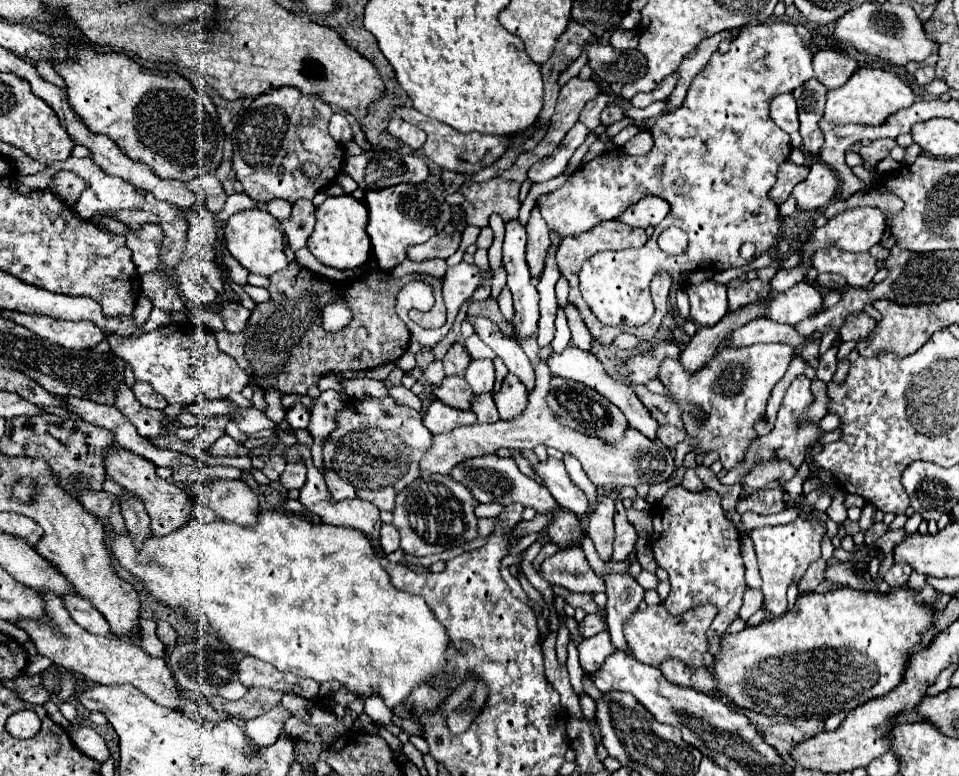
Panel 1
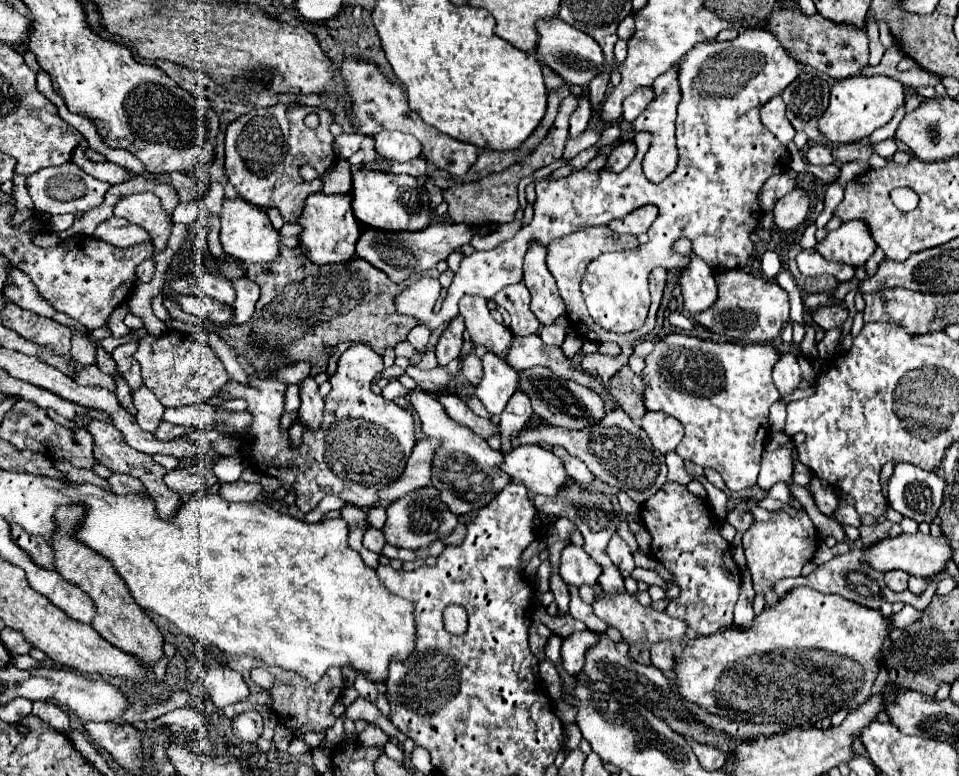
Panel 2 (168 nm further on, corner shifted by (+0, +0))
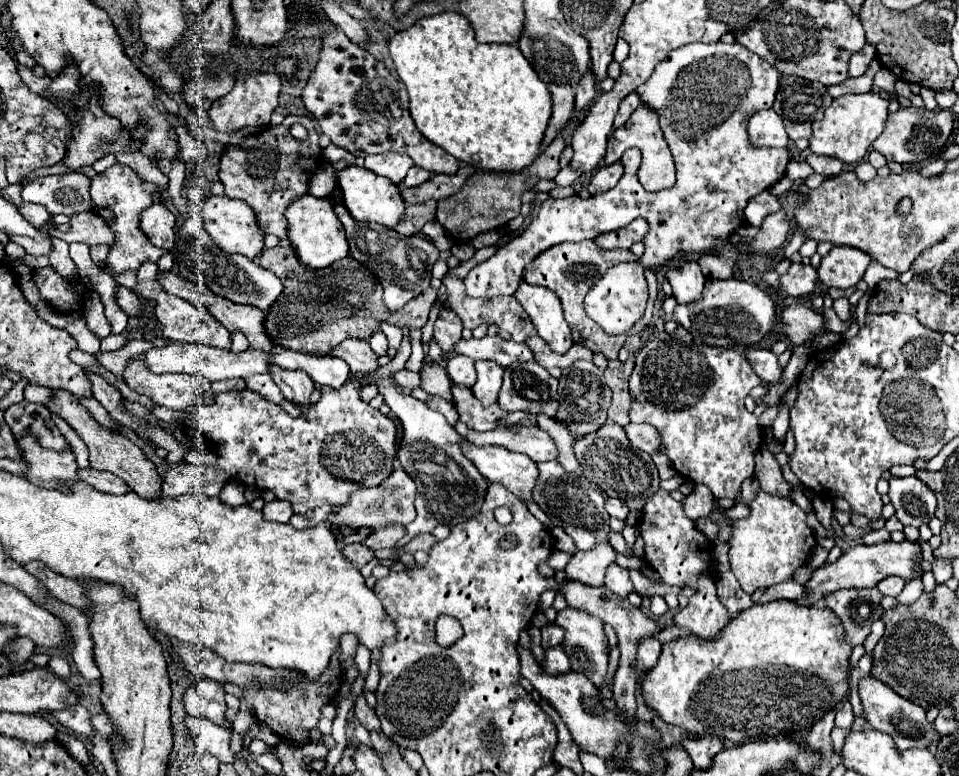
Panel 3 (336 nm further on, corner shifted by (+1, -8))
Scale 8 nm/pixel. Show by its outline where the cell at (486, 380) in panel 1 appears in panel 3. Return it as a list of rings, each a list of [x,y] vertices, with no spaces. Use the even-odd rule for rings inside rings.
[[[452,356],[446,362],[446,372],[454,384],[464,384],[464,386],[474,386],[476,380],[476,370],[474,370],[474,360],[466,356]]]

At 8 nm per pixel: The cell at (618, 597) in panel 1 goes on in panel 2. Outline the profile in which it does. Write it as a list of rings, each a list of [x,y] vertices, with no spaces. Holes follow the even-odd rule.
[[[569,482],[565,484],[565,488],[561,490],[561,494],[557,496],[537,496],[535,498],[535,506],[541,514],[545,516],[551,516],[551,514],[559,514],[559,516],[565,516],[569,520],[573,520],[577,524],[577,530],[583,534],[585,538],[585,544],[583,544],[583,550],[603,568],[603,574],[599,576],[599,584],[603,586],[603,592],[625,592],[625,586],[623,586],[623,576],[619,576],[619,568],[615,568],[615,564],[611,564],[609,556],[605,554],[605,548],[607,548],[607,542],[609,538],[613,536],[613,532],[617,530],[615,524],[613,524],[613,518],[615,518],[615,512],[613,512],[613,506],[611,506],[611,500],[609,496],[601,494],[601,492],[593,492],[593,490],[585,490],[581,488],[579,484],[575,482]]]

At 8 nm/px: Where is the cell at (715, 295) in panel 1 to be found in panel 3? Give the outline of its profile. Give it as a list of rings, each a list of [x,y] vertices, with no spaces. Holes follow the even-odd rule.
[[[684,262],[682,266],[670,268],[666,272],[670,284],[672,284],[672,294],[680,304],[694,302],[702,296],[704,288],[704,274],[698,266],[698,262]]]

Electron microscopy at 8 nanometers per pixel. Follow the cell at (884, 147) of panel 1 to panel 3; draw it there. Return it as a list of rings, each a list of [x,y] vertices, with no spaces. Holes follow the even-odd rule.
[[[808,154],[806,156],[806,162],[812,166],[814,172],[818,174],[824,174],[824,176],[836,176],[842,172],[844,168],[844,162],[838,160],[838,158],[828,158],[828,156],[816,156],[816,154]]]

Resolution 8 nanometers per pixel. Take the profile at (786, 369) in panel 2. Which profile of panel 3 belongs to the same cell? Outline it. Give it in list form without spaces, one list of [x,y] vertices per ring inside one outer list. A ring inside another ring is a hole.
[[[750,348],[746,352],[746,360],[750,360],[754,374],[764,382],[778,382],[782,378],[782,366],[778,364],[776,354],[766,348]]]

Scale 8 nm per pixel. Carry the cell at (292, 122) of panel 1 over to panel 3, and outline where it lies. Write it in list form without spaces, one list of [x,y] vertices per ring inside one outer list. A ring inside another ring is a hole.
[[[286,116],[282,124],[264,128],[260,134],[252,136],[252,144],[248,146],[230,146],[222,154],[220,162],[220,180],[226,188],[228,198],[244,200],[256,214],[258,226],[266,234],[274,234],[280,240],[286,238],[286,206],[308,194],[308,180],[320,168],[322,148],[318,146],[318,132],[314,128],[314,120],[308,116]],[[300,122],[308,130],[306,140],[296,140],[290,134],[290,126]]]

